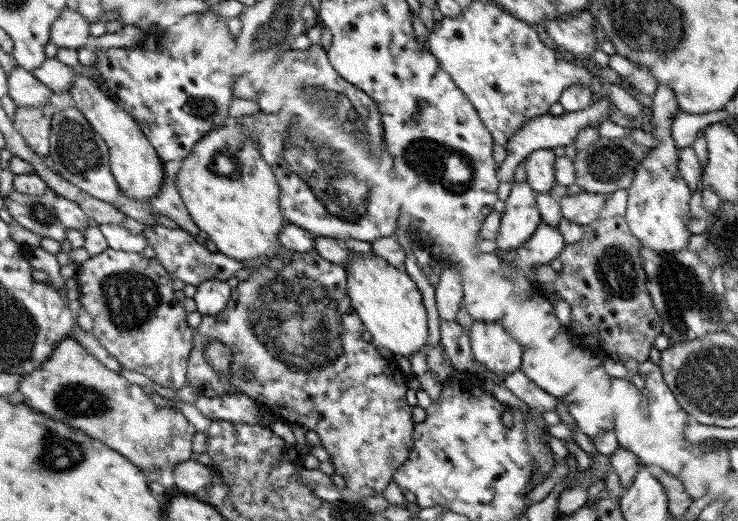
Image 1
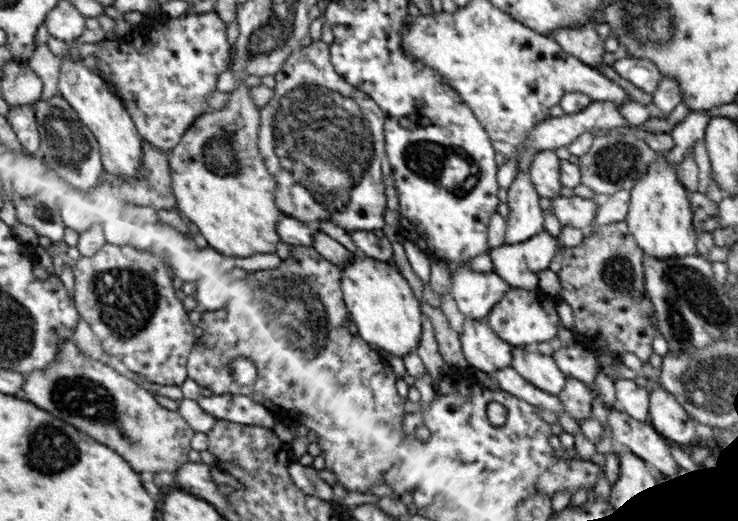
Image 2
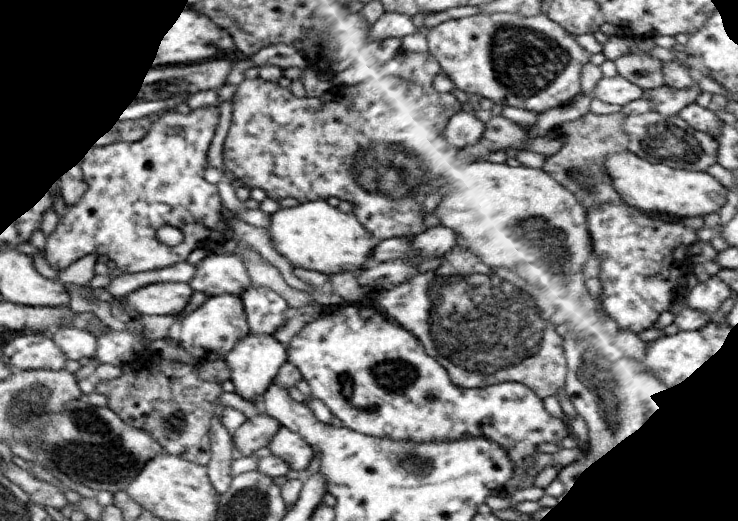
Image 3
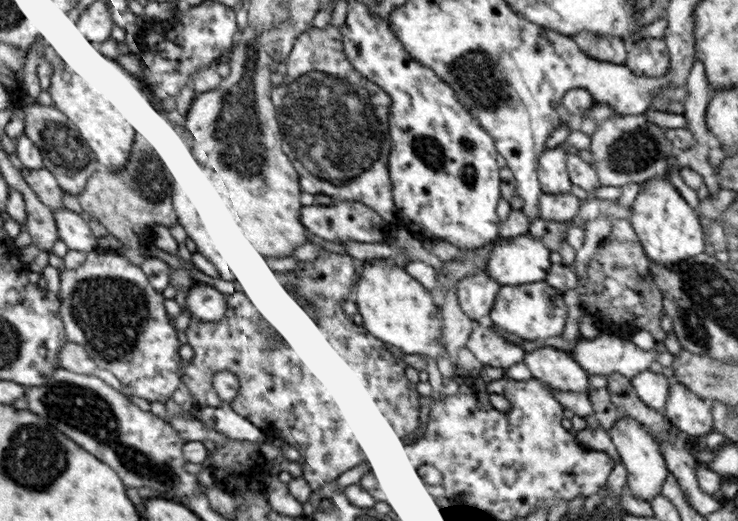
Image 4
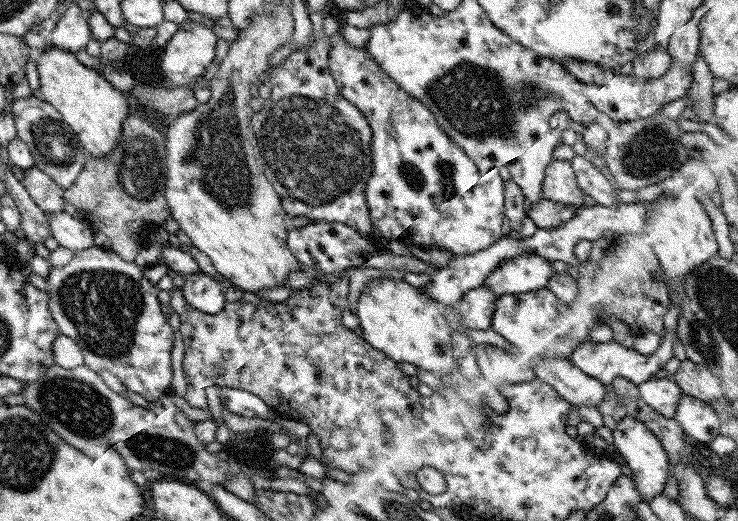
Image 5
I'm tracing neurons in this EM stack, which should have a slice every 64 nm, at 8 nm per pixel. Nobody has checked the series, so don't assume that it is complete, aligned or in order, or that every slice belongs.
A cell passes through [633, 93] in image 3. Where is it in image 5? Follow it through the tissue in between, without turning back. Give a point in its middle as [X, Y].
[69, 232]

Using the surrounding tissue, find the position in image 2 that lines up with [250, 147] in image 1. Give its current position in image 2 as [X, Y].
[241, 140]

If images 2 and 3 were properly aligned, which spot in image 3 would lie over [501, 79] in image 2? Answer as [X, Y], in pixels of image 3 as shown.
[392, 488]

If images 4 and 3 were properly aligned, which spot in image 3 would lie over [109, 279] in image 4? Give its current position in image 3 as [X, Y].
[551, 82]

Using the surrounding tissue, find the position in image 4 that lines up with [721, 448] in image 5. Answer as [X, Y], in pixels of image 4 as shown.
[715, 442]

